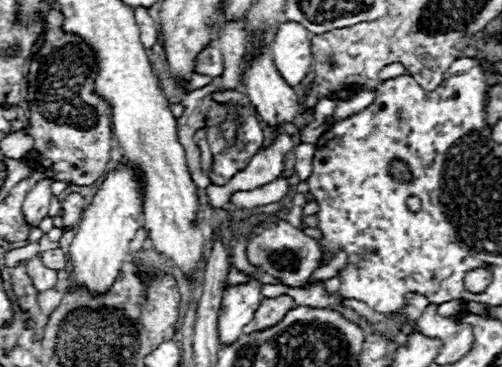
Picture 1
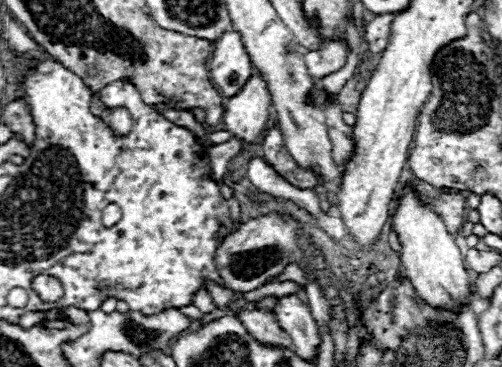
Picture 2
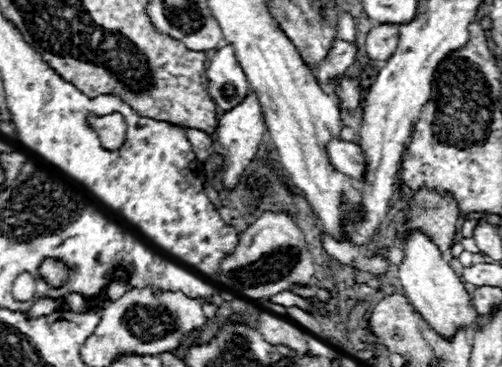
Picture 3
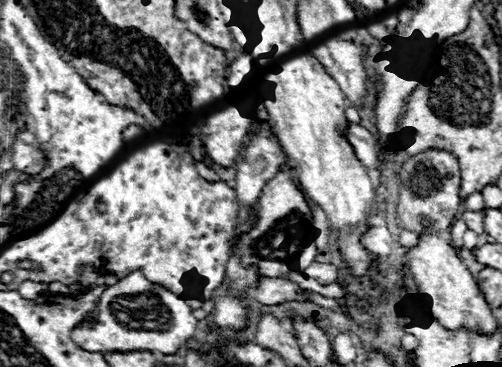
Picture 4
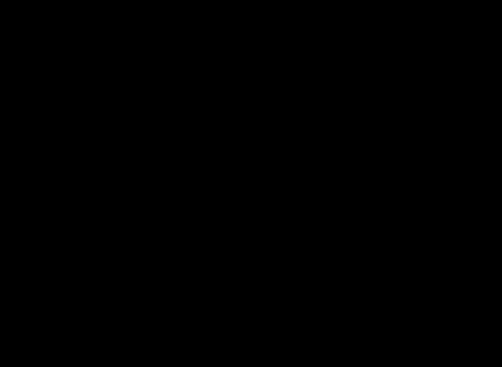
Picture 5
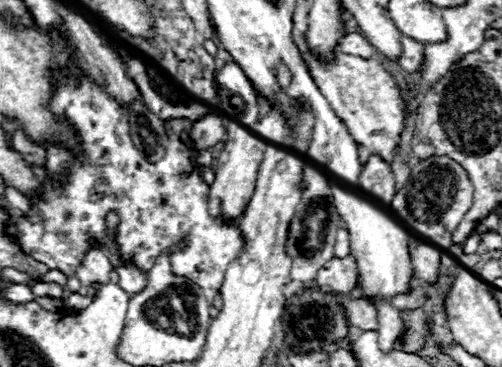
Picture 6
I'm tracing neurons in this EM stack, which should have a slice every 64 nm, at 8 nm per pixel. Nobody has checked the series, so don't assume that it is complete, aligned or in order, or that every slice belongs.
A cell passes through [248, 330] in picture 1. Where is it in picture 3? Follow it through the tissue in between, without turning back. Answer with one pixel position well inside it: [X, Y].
[277, 327]

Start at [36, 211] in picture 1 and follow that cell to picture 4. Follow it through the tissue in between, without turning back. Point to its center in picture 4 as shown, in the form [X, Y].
[494, 224]

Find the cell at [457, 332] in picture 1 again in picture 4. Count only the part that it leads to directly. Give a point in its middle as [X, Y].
[137, 314]

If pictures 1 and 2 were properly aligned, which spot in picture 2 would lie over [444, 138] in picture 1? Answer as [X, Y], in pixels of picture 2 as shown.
[79, 149]

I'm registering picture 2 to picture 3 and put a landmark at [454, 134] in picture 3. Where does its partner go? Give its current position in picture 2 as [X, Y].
[459, 126]

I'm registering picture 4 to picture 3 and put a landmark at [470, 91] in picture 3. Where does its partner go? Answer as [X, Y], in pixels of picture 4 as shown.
[465, 72]

